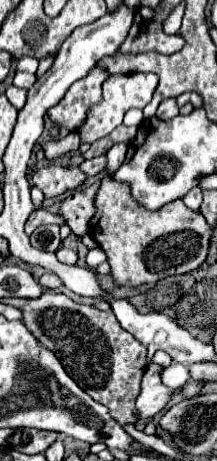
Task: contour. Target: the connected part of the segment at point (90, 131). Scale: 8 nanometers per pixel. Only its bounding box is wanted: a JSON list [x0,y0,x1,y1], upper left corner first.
[79,72,157,144]

